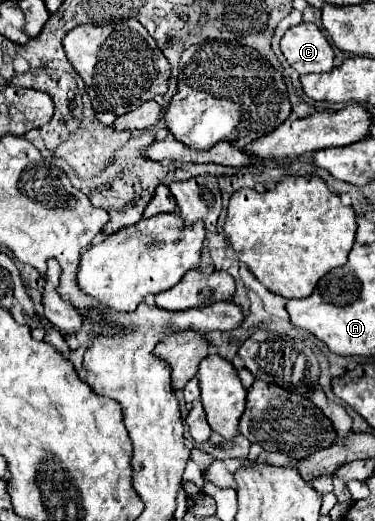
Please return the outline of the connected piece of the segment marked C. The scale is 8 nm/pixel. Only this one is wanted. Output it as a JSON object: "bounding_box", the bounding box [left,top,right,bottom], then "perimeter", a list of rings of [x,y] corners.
{"bounding_box":[279,23,333,75],"perimeter":[[[301,23],[287,29],[279,45],[287,63],[301,75],[329,73],[333,69],[333,49],[313,23]]]}

